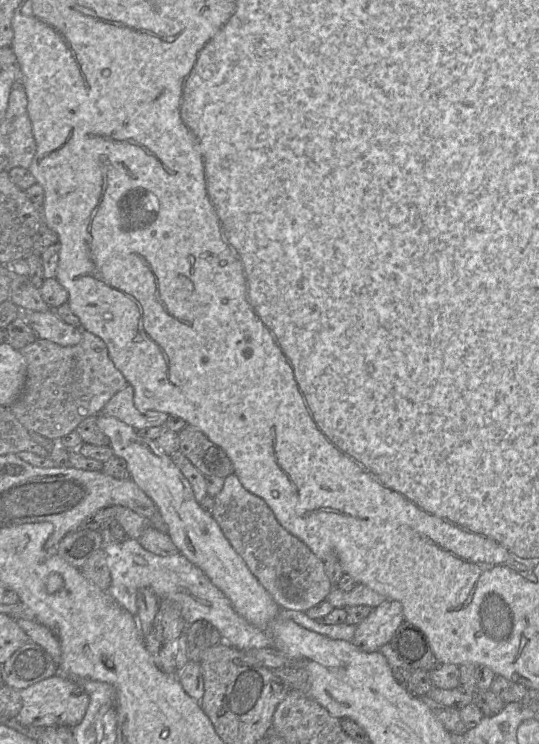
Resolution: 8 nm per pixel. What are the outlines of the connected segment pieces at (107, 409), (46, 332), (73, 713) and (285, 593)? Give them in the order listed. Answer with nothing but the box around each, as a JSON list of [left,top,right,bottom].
[[100,383,168,431],[20,309,82,346],[16,673,90,728],[212,474,334,612]]

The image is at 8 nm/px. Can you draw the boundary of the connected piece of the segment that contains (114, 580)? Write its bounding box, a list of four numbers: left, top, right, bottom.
[102,529,271,649]

